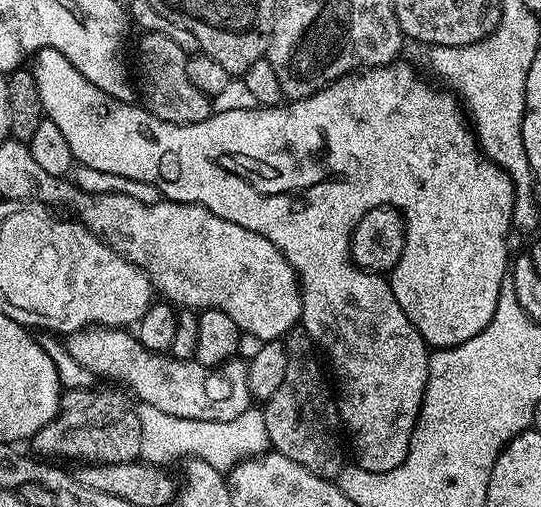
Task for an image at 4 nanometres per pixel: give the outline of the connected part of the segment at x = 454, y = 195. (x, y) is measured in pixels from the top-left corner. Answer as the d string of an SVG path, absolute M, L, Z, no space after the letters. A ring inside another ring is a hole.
M41 48L33 56L33 61L30 63L29 71L35 78L36 87L39 89L40 103L43 105L43 114L46 121L57 124L57 128L61 128L61 132L65 135L65 141L69 144L69 152L73 152L76 163L81 167L88 166L91 170L96 170L99 174L112 174L115 178L128 178L131 184L144 182L155 187L160 195L168 202L192 202L194 206L204 206L207 210L211 210L217 216L221 216L221 220L233 220L233 224L241 224L241 228L249 228L249 232L257 232L261 236L265 236L265 240L269 240L276 246L279 251L285 256L288 264L295 269L296 275L301 287L301 298L304 303L312 302L315 306L323 306L323 346L327 349L327 358L331 361L331 370L335 373L335 378L339 381L339 390L337 386L337 405L339 408L339 417L342 425L345 427L346 437L349 439L349 446L355 449L354 461L363 470L368 470L374 474L384 474L393 468L400 466L405 460L405 456L409 452L409 444L411 443L411 433L415 427L415 421L419 418L420 410L423 407L423 393L427 387L427 360L429 357L429 346L423 343L423 338L427 342L431 342L434 338L447 338L450 345L456 346L465 340L469 340L473 336L477 336L477 332L484 330L489 324L489 320L493 320L493 312L497 308L497 300L501 292L501 280L508 277L509 274L509 256L507 258L507 233L512 233L511 217L513 216L513 204L515 203L515 189L509 180L507 171L503 170L496 164L491 162L483 155L483 151L479 149L479 140L475 137L472 127L469 125L468 119L465 117L464 111L461 109L461 102L454 93L444 92L442 89L430 90L425 83L419 79L419 74L404 60L396 60L390 62L388 66L373 66L362 72L346 74L343 78L338 78L336 82L330 82L324 90L319 90L315 94L311 94L307 98L297 98L288 101L286 104L278 106L256 106L253 110L230 110L229 112L221 112L215 110L211 117L201 120L197 124L169 124L165 120L157 120L157 116L153 116L148 110L144 110L142 105L132 104L131 102L122 102L113 96L109 96L105 92L101 92L101 88L97 88L89 80L85 80L85 76L81 76L81 72L77 72L77 68L73 68L73 64L69 64L69 60L65 60L65 56L61 56L61 52L57 52L57 48ZM378 206L393 206L400 211L403 216L404 223L415 224L415 232L405 233L405 244L403 245L403 255L399 257L399 262L396 264L393 277L395 277L395 294L391 291L391 286L386 282L384 275L379 272L370 270L362 270L360 266L355 265L355 261L351 258L351 233L355 231L355 226L361 220L361 216L365 216L365 212L369 212Z

